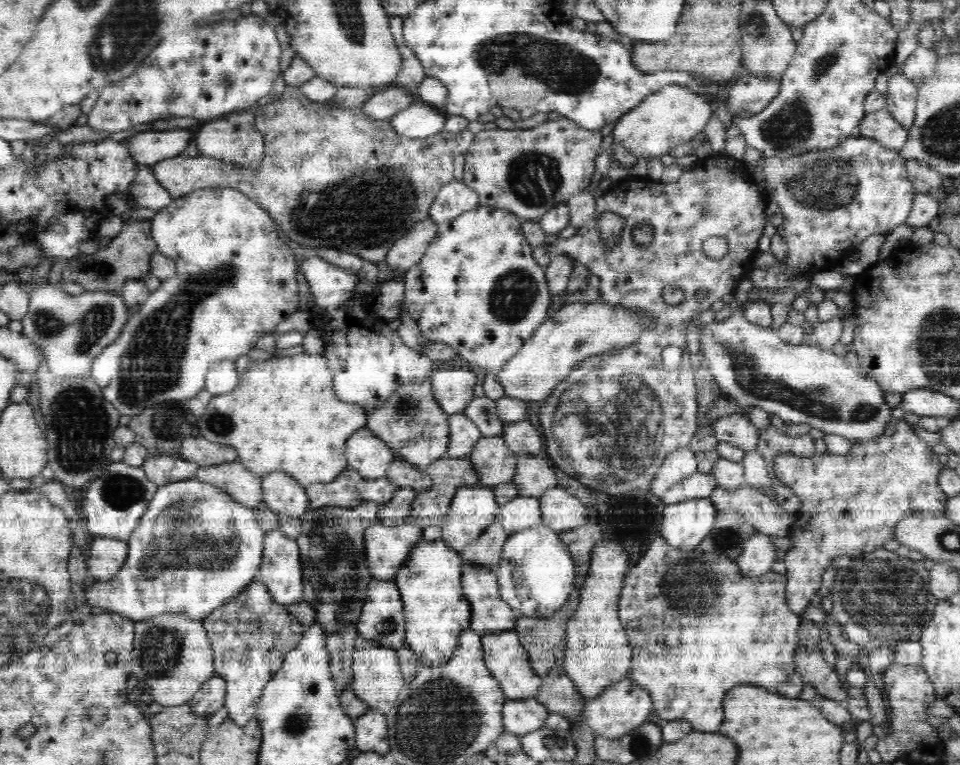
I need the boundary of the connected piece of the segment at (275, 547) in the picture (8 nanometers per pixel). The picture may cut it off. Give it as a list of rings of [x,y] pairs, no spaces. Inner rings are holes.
[[[279,530],[265,533],[263,560],[256,579],[266,585],[275,603],[291,605],[304,601],[297,542]]]

